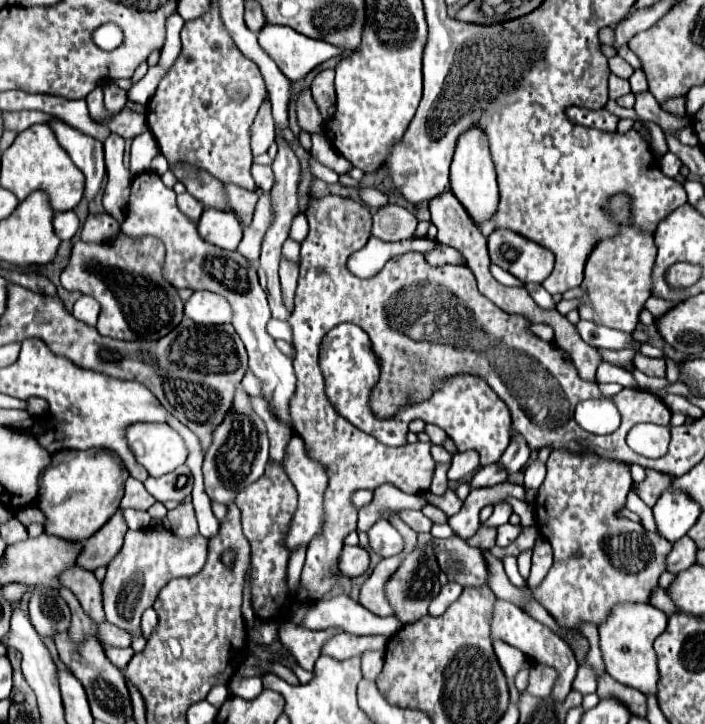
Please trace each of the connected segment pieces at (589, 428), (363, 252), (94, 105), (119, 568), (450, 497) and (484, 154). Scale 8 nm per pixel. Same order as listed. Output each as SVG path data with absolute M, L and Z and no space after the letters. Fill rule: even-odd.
M600 384L602 398L588 400L578 404L574 411L574 419L587 432L596 435L606 435L614 432L620 426L621 416L610 402L622 390L620 384Z
M370 236L368 244L348 258L348 270L352 274L356 274L358 278L370 278L376 272L380 272L384 268L384 264L396 254L404 254L410 250L426 254L426 252L432 252L434 248L436 248L436 242L428 240L428 238L408 238L408 240L400 240L400 242L382 242L380 238Z
M94 88L88 96L86 96L86 102L88 102L88 110L90 110L90 116L92 120L96 122L102 122L104 118L110 118L110 114L104 110L104 104L102 104L102 88Z
M148 528L136 532L128 530L122 550L110 562L108 574L102 582L106 620L124 630L140 628L142 612L154 604L158 592L172 578L192 576L202 570L206 562L206 546L208 540L204 536L196 536L192 540L178 540L170 532L156 532Z
M448 490L442 498L436 498L434 494L428 492L428 502L434 504L434 506L438 506L438 508L448 516L448 518L454 516L454 514L460 510L460 506L462 506L462 502L456 498L456 494L454 494L452 490Z
M470 126L468 130L464 130L464 134L460 134L450 168L450 184L452 184L452 194L462 202L462 206L468 210L468 214L476 224L490 218L496 212L498 206L496 170L488 138L484 136L484 130L480 130L480 126Z

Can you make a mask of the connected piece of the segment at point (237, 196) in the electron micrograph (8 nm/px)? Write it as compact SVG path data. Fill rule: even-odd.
M226 186L224 190L226 190L228 208L238 216L242 226L250 226L252 214L254 214L254 208L258 202L258 192L250 192L240 186Z

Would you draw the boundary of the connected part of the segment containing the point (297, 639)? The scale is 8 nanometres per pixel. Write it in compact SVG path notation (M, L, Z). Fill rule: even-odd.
M284 622L280 626L280 642L292 652L298 664L308 672L314 670L314 662L318 660L320 650L328 638L332 638L332 630L312 632L308 628L294 626L290 622Z

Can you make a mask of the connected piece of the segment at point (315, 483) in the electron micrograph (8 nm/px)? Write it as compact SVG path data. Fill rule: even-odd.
M292 430L292 436L290 436L290 442L286 446L286 456L282 460L282 468L286 472L286 476L290 478L290 470L292 470L292 484L298 492L298 508L292 516L292 522L290 522L290 528L284 536L284 546L294 552L298 550L300 546L308 546L312 542L312 538L316 534L322 532L322 524L324 524L324 490L328 486L328 474L326 474L326 468L324 464L320 464L320 460L314 460L314 458L308 458L308 448L304 446L304 440Z

